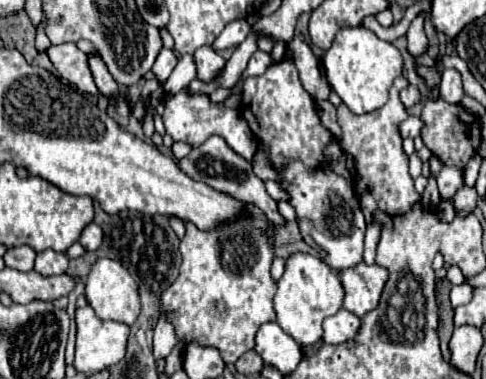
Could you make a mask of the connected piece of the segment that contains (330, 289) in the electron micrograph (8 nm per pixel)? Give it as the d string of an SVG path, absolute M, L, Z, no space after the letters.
M293 253L285 261L285 273L277 281L275 313L277 323L299 345L313 345L321 339L321 323L325 317L335 315L343 305L343 287L335 271L331 271L319 257L309 253Z

